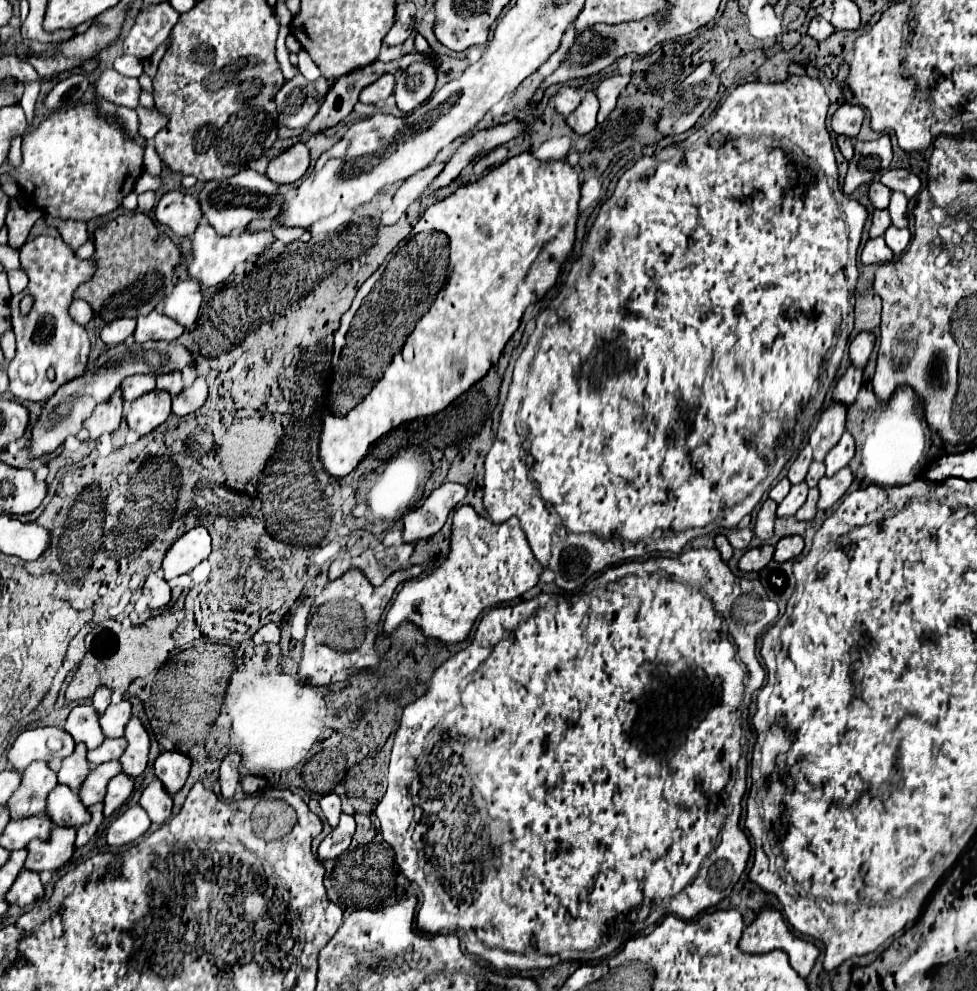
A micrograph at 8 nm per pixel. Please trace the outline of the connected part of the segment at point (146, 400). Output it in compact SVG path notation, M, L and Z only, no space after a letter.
M152 391L148 395L142 395L130 405L130 411L126 415L128 427L134 429L138 435L148 435L168 419L170 401L170 395L164 391Z

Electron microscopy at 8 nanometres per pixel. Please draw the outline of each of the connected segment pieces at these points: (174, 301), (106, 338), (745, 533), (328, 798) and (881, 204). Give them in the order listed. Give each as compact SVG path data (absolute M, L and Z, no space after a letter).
M192 279L182 281L172 289L172 293L166 295L164 301L166 301L164 315L176 319L184 327L190 327L198 319L198 311L202 303L200 283Z
M116 319L100 331L100 339L106 345L118 345L124 343L124 339L130 337L134 329L136 329L136 319Z
M740 529L740 531L728 533L728 541L730 541L730 545L734 549L746 549L748 543L750 543L750 539L752 539L752 535L754 535L752 529Z
M328 793L320 799L320 809L324 813L324 817L328 819L330 827L338 825L338 817L340 817L340 797L336 793Z
M872 183L870 189L868 189L870 203L872 203L876 209L886 209L888 203L890 203L890 195L892 195L892 191L890 191L888 187L884 187L882 183Z

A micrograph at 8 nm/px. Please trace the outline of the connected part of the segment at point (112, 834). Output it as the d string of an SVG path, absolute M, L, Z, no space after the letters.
M134 805L126 809L120 817L116 817L106 831L106 843L108 845L126 845L136 839L140 839L150 827L150 819L146 811L140 805Z

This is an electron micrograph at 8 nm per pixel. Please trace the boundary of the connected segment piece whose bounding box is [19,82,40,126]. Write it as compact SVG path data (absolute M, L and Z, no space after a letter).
M28 82L24 84L24 93L20 101L28 125L32 125L35 116L35 104L40 93L40 84L38 82Z

